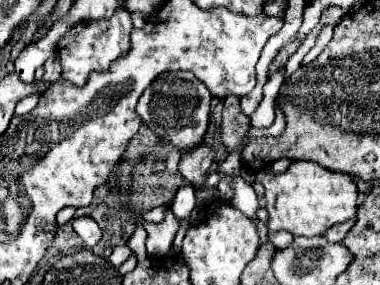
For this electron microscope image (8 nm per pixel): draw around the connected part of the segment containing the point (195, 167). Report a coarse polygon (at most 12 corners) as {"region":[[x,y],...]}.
{"region":[[196,146],[178,170],[198,190],[206,182],[212,148]]}

